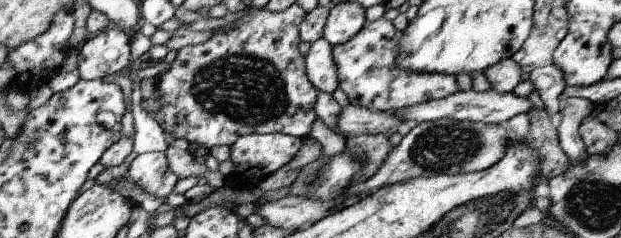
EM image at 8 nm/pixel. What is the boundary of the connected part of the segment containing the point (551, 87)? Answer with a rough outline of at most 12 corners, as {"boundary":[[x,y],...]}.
{"boundary":[[553,63],[526,71],[550,116],[560,111],[564,70]]}

